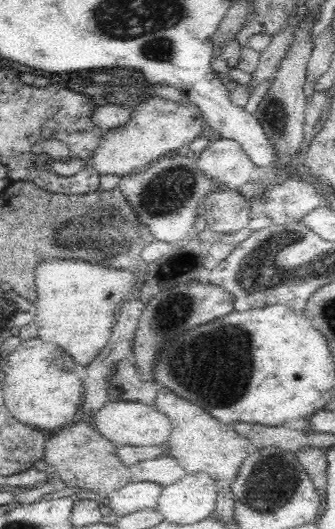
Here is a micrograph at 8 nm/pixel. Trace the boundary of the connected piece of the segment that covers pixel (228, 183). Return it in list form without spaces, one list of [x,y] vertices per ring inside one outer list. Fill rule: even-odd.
[[[213,137],[195,161],[217,187],[234,191],[251,181],[255,166],[237,141],[225,137]]]

